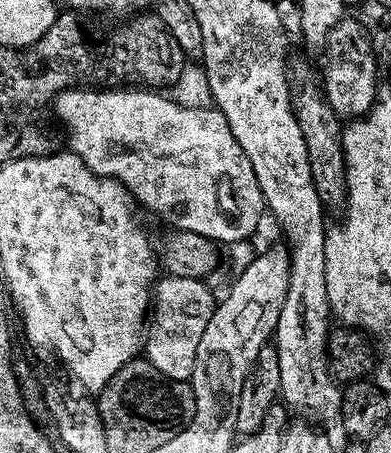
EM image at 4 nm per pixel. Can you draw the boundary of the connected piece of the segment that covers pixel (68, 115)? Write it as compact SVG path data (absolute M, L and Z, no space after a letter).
M66 88L60 91L53 99L51 108L57 112L58 118L65 124L69 132L68 149L83 160L83 164L92 174L98 174L100 178L115 178L121 182L133 195L138 203L141 202L153 214L158 214L165 222L170 222L171 227L187 232L199 233L203 237L213 240L217 244L223 242L241 242L249 238L257 230L261 222L261 213L266 213L267 207L264 198L261 197L261 189L255 180L255 172L251 168L251 160L247 160L247 152L239 148L223 112L212 105L184 106L174 100L172 96L163 95L153 88L137 88L141 90L73 90Z

